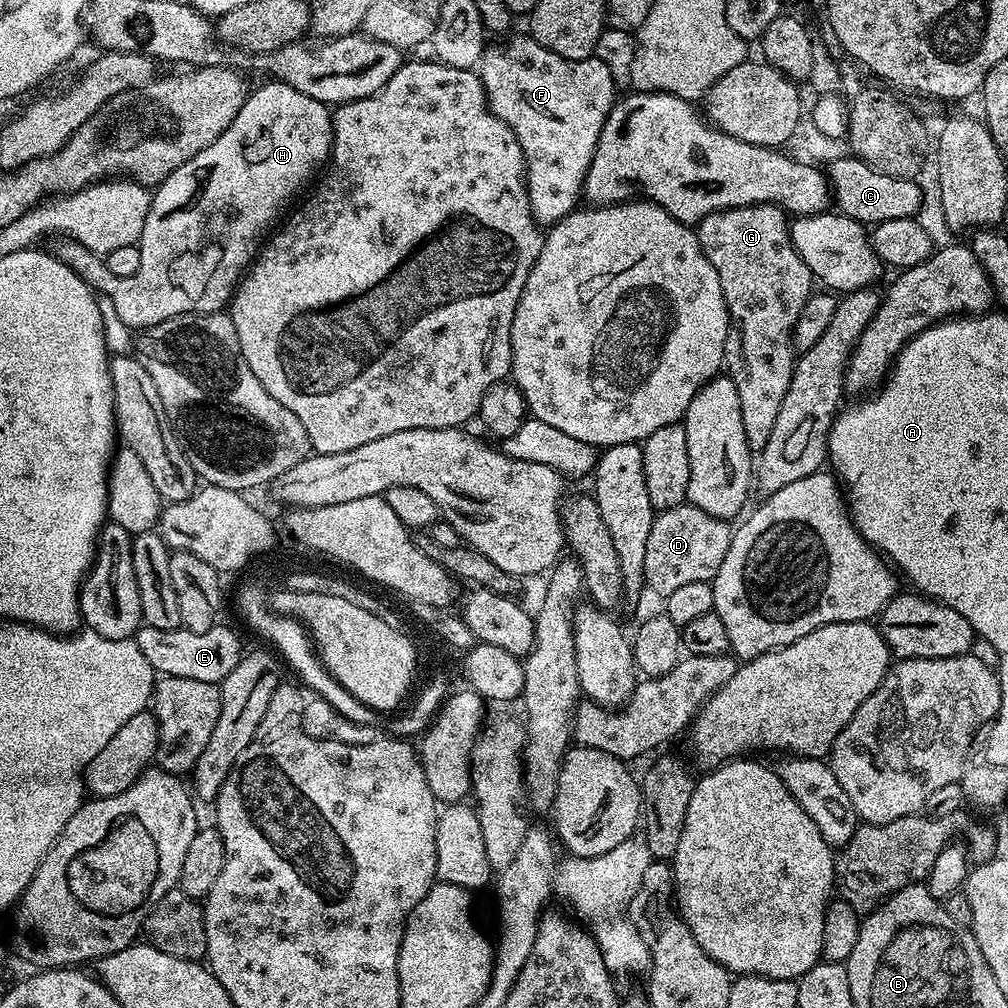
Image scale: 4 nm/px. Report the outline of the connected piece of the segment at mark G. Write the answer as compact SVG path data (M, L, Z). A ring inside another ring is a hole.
M775 204L727 208L702 218L694 231L706 258L710 258L710 266L718 274L718 282L722 282L728 307L723 371L738 390L746 442L758 454L766 446L782 398L790 390L792 331L802 306L806 306L814 291L814 277L792 245L789 213Z

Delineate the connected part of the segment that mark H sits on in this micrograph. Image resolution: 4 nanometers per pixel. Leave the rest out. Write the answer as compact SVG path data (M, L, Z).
M268 83L249 95L234 122L230 122L230 126L226 126L226 130L218 134L206 150L178 166L178 170L174 170L174 174L165 178L152 192L148 221L144 223L138 241L140 265L131 276L110 274L107 263L77 240L60 238L55 241L55 256L70 266L70 270L74 270L74 274L78 274L78 278L82 278L82 282L86 282L105 301L108 299L112 303L113 314L126 327L143 330L175 316L221 311L231 301L237 284L256 259L262 241L269 235L268 227L285 215L284 207L307 186L312 171L319 164L329 163L332 155L332 112L329 105L315 101L284 83Z

